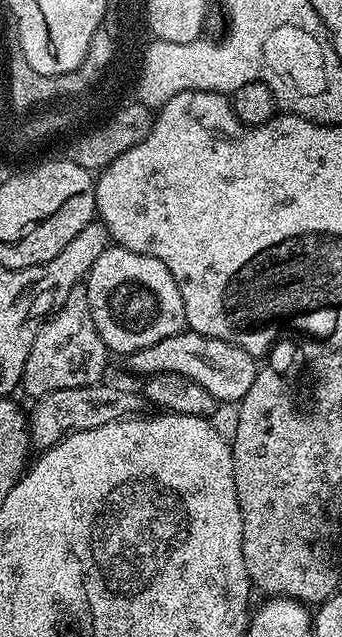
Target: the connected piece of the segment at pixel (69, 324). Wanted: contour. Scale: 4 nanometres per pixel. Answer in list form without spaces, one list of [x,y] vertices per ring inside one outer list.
[[[76,287],[38,327],[32,350],[28,350],[28,362],[24,362],[21,391],[33,398],[41,398],[56,390],[76,390],[103,383],[106,356],[108,349],[96,330],[96,322],[92,322],[92,306],[88,306],[86,289]]]

